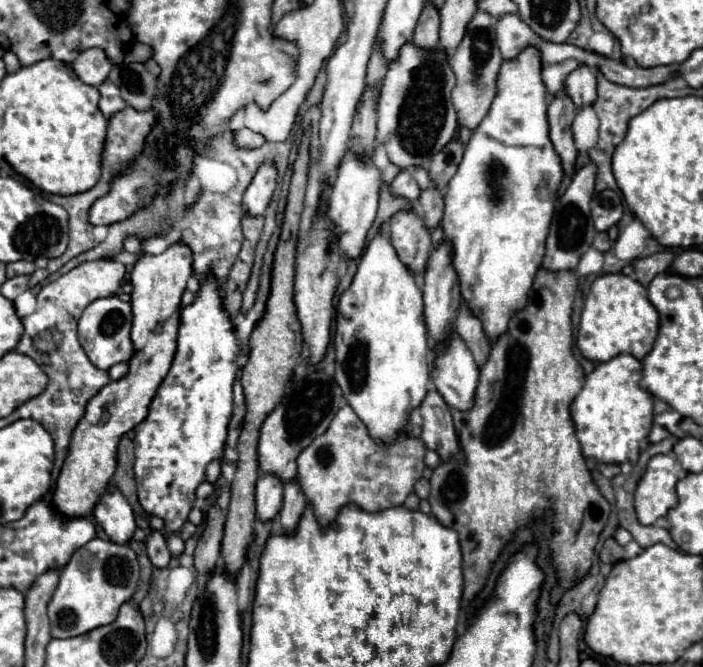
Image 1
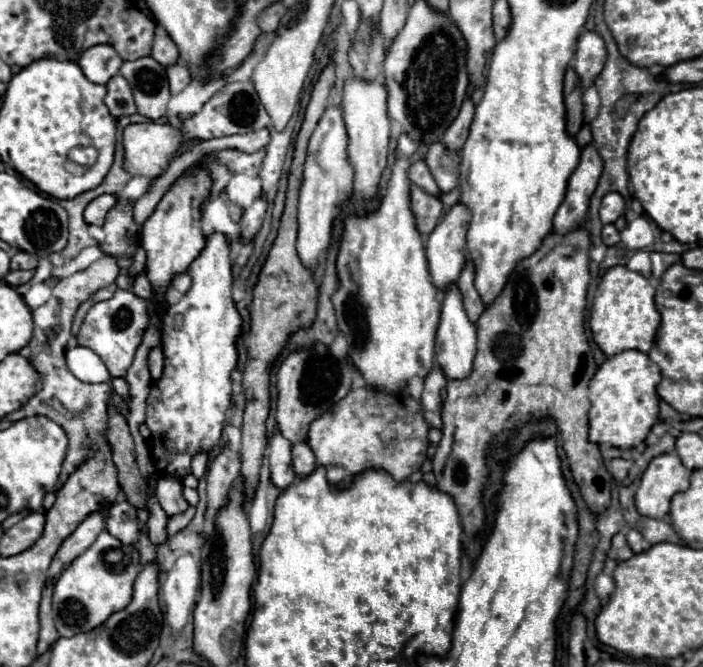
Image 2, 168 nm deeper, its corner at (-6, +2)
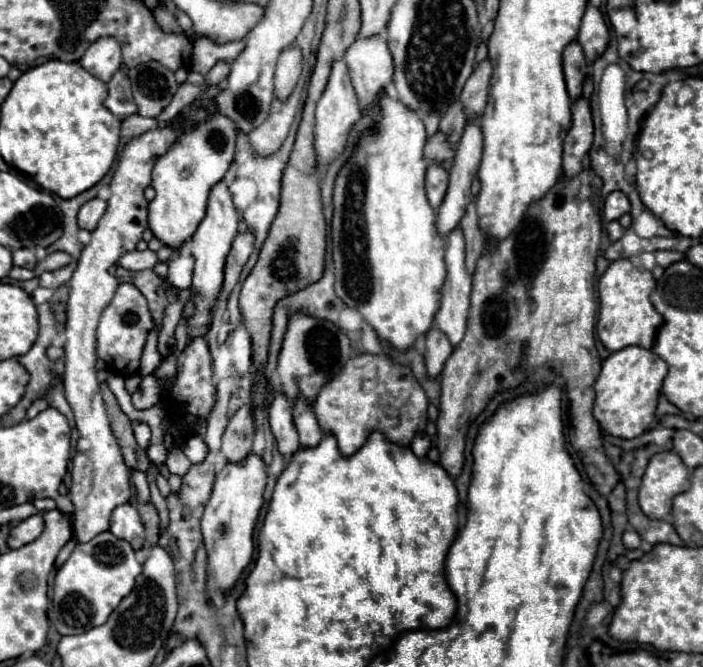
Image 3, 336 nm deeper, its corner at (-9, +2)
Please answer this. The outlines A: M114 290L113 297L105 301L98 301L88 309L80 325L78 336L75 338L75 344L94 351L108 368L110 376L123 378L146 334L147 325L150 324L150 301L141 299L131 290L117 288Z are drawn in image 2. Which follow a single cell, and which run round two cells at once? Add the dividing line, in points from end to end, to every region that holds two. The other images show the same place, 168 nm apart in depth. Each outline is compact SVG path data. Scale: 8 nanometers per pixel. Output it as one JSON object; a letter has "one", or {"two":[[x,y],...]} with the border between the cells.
{"A":"one"}

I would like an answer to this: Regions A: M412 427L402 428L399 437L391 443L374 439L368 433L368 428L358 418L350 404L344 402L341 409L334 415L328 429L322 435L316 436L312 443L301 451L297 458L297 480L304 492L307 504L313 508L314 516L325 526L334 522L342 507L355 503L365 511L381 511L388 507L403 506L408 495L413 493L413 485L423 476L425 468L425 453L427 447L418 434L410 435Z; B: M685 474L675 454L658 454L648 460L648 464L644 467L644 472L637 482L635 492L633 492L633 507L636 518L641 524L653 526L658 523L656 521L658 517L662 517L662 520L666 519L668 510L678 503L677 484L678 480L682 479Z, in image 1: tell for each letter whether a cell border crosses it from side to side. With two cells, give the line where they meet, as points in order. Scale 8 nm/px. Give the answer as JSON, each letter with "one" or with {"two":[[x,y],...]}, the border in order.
{"A":"one","B":"one"}

